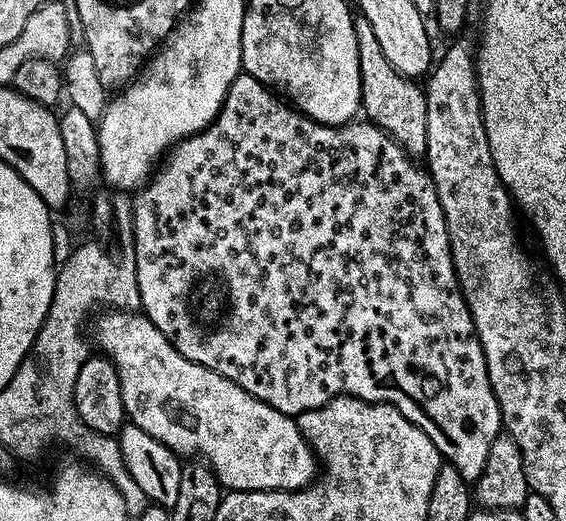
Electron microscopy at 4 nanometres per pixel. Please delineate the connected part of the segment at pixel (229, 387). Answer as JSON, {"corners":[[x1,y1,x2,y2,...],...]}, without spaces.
{"corners":[[103,311,94,318,95,321,95,341,99,344,98,352,102,356,108,357,117,367,117,375,121,383,121,399,123,400,124,414,129,418,130,424,141,427,141,431,149,431,153,439,157,439,166,449,170,449,176,455,195,455,198,454,202,460,206,461,218,477,220,486,227,491,246,491,249,489,304,489,311,484,317,476,317,462,314,453,311,452,310,445,303,438,303,432,299,430,298,420,294,416,277,411,269,407,261,399,249,395,237,383,225,379,225,375,217,375,217,371,201,367,201,363,193,363,157,331,157,327,149,318,139,311]]}

